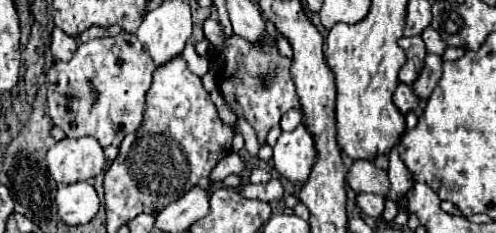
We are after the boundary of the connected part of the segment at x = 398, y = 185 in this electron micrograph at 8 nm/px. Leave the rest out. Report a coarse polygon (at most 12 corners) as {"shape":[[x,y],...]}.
{"shape":[[397,146],[389,152],[389,198],[401,200],[413,188],[413,174]]}

